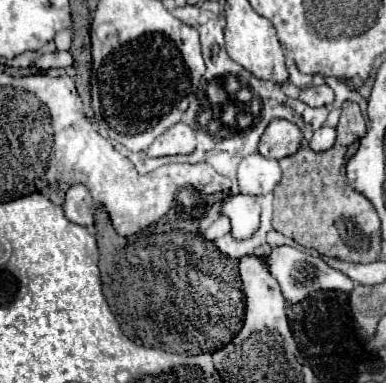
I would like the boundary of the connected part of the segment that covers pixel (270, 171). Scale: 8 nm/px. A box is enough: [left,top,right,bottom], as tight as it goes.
[237,153,281,195]

